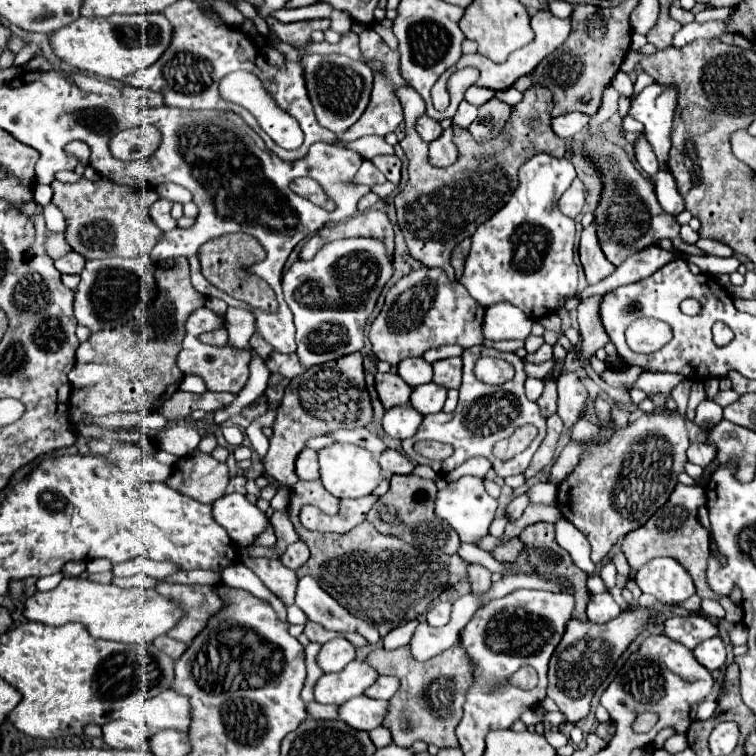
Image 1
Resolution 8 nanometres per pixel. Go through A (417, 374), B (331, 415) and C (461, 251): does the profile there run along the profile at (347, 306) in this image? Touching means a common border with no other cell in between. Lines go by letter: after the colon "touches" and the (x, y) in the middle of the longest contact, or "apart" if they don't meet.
A: apart
B: touches (333, 359)
C: apart

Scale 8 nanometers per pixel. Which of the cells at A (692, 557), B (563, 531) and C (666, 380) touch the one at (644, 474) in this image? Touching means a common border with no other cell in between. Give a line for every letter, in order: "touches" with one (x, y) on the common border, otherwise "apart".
A: touches (653, 515)
B: touches (585, 538)
C: touches (674, 398)

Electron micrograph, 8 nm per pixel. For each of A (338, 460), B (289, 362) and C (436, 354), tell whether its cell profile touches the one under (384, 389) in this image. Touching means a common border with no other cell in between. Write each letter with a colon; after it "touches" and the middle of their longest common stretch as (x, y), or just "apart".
A: apart
B: apart
C: apart

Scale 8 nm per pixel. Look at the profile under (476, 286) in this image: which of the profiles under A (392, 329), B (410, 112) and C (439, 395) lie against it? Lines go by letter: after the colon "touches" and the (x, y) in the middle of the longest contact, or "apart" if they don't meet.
A: touches (470, 294)
B: touches (517, 185)
C: apart

